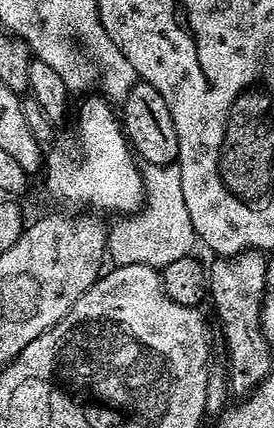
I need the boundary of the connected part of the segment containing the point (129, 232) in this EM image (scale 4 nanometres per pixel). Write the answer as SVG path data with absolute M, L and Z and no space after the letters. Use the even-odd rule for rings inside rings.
M151 164L142 171L141 181L145 183L144 205L136 212L120 217L120 221L110 227L107 254L116 267L149 265L160 270L177 258L190 255L192 248L189 247L195 244L187 202L183 202L183 178L176 166Z

